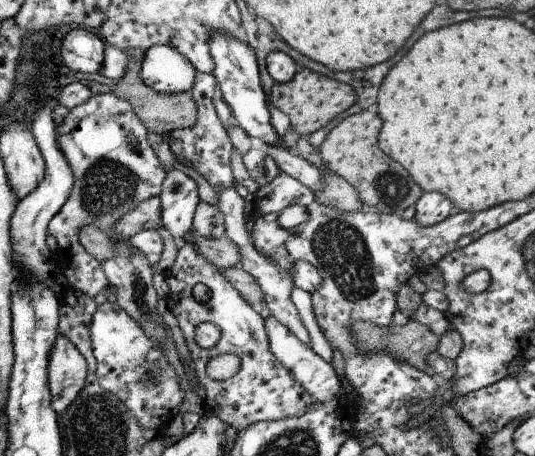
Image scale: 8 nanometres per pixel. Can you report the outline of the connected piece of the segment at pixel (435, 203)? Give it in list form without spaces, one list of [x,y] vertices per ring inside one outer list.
[[[424,192],[416,202],[414,219],[422,227],[432,227],[443,222],[451,214],[453,203],[438,192]]]

